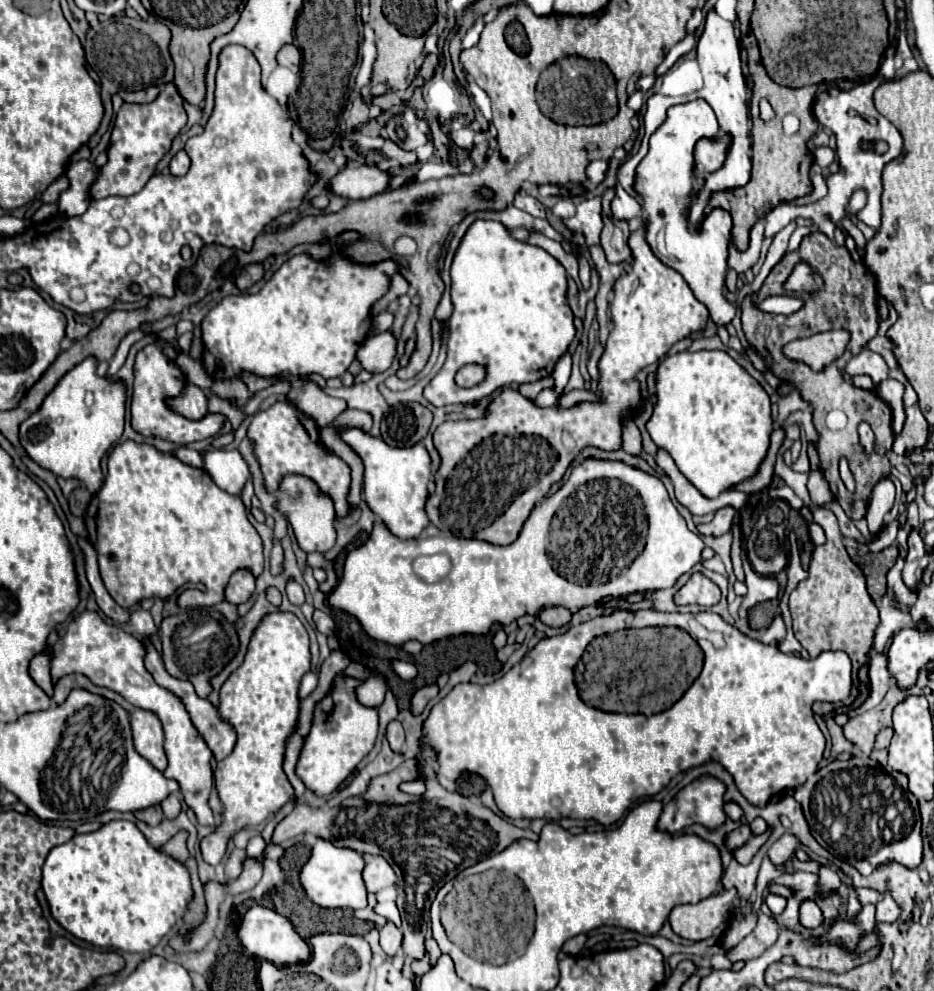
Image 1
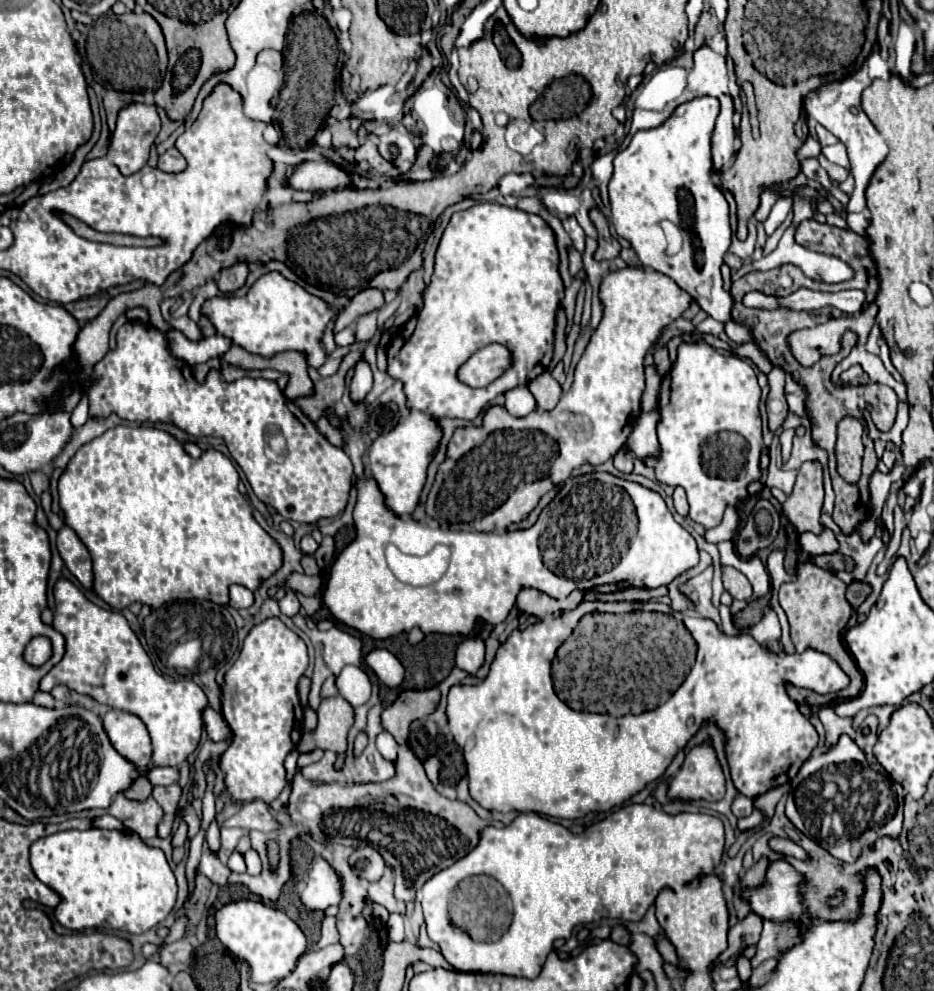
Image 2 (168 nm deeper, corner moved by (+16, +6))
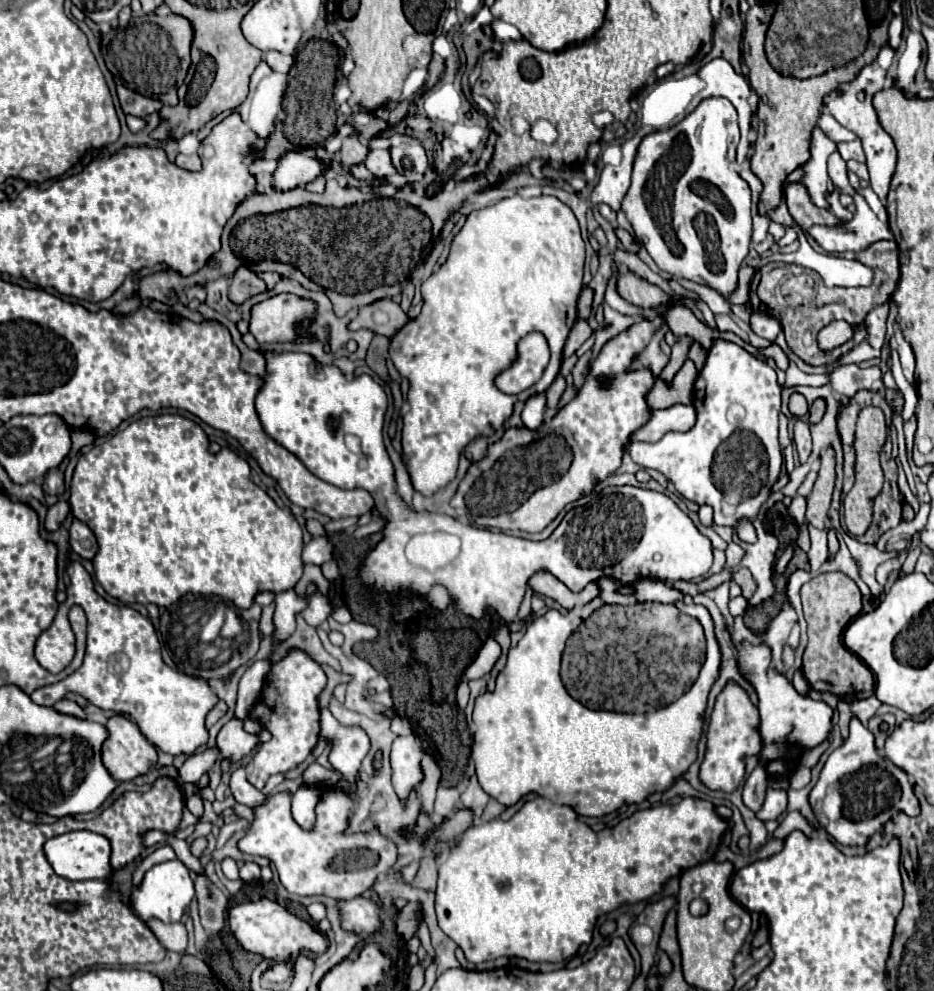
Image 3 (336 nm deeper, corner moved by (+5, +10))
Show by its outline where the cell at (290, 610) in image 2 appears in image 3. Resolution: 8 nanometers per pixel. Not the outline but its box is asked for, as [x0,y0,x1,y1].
[301,596,333,628]

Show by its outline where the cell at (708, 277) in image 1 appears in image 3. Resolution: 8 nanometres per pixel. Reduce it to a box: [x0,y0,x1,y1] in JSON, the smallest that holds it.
[621,98,751,296]

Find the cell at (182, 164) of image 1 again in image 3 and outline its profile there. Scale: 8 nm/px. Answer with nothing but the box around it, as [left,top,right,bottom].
[175,154,201,172]

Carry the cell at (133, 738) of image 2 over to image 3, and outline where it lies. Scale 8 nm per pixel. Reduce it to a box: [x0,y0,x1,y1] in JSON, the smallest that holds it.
[101,714,157,780]

